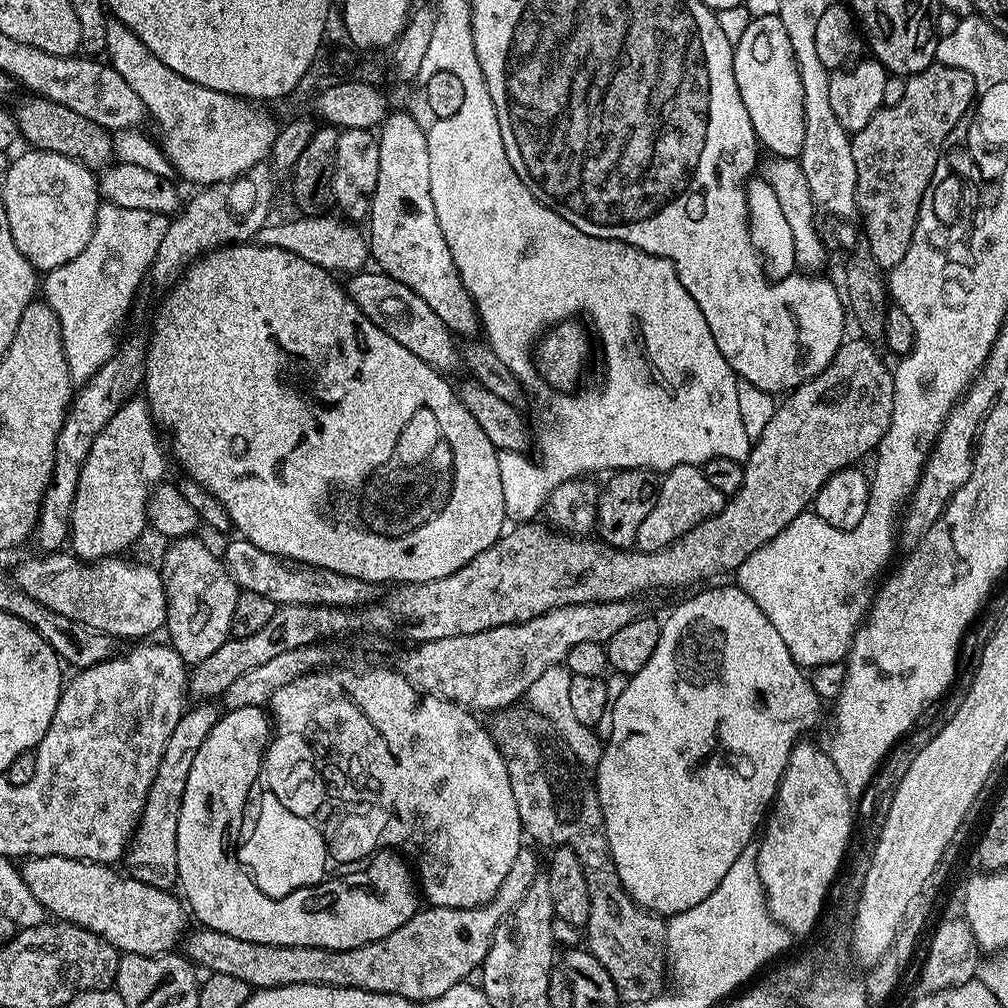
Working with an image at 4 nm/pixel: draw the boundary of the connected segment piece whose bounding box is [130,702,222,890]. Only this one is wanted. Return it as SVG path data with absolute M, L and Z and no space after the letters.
M200 702L189 707L181 716L178 726L166 738L166 746L162 750L162 762L158 762L158 770L154 774L154 782L148 791L148 800L144 811L140 813L140 822L130 841L130 860L148 867L146 882L155 888L171 889L177 883L178 850L176 835L178 834L178 814L182 806L182 794L186 790L186 778L190 778L190 765L198 754L198 746L210 734L210 730L219 722L221 709L215 708L212 702Z

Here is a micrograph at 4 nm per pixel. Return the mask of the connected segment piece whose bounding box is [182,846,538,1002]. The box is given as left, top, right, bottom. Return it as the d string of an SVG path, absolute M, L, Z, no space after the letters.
M522 846L518 850L514 862L510 862L510 870L498 890L484 904L476 908L433 908L421 907L410 918L410 922L402 922L394 934L386 938L378 938L378 942L370 942L366 946L358 946L354 950L330 950L318 946L270 946L262 942L246 942L242 938L230 938L230 934L222 934L218 930L210 930L203 926L189 931L182 940L182 952L193 965L199 966L205 973L230 974L241 982L246 982L249 989L277 988L278 986L294 986L295 984L321 984L335 988L357 988L382 994L394 994L407 1000L427 1002L438 998L455 984L463 984L468 976L477 971L483 964L492 941L492 934L498 922L514 908L516 903L528 893L532 883L538 878L536 872L536 856Z

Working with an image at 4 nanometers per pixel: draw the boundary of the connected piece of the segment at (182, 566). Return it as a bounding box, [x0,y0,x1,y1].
[158,534,238,666]

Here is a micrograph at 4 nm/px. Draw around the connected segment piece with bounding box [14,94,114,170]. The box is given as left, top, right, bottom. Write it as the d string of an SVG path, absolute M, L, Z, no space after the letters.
M25 95L25 100L14 108L17 133L33 149L50 151L77 160L91 170L103 170L113 163L112 136L107 128L90 122L90 118L82 118L82 114L74 114L66 106L44 96Z

